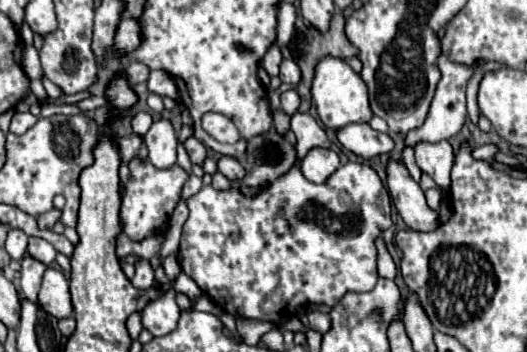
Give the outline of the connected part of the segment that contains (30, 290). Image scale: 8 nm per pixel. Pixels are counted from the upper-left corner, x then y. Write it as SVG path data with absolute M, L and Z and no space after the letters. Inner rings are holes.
M25 255L21 261L21 277L19 277L19 291L23 293L25 299L37 301L37 293L41 287L41 279L45 273L47 265L39 263L37 259Z

